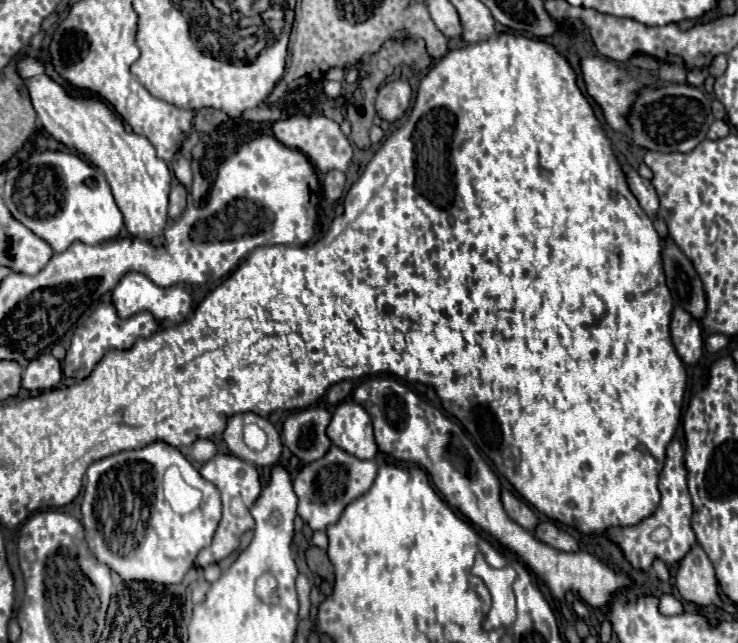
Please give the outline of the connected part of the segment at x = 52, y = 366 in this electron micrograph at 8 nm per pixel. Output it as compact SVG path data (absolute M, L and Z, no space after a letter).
M40 354L36 360L30 360L24 370L22 386L26 390L50 390L60 382L60 376L60 362L52 354Z

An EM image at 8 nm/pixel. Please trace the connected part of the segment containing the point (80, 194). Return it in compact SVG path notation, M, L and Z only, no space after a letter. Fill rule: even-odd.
M34 152L20 166L6 172L4 202L12 216L46 240L54 252L64 252L74 242L100 244L114 238L122 222L104 174L76 152Z

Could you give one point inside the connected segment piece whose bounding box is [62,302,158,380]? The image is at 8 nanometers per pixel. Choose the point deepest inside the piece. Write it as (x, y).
(104, 329)

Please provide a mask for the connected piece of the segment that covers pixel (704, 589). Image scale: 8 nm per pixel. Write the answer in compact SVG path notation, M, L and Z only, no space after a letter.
M694 546L676 572L676 586L684 600L698 606L722 606L714 566L700 546Z

